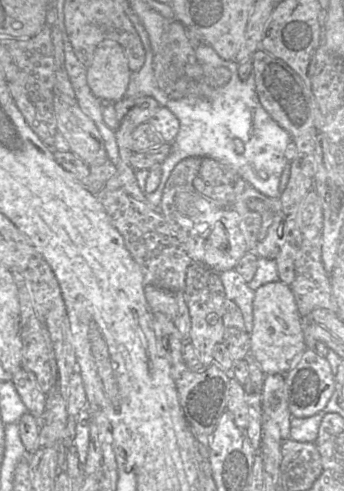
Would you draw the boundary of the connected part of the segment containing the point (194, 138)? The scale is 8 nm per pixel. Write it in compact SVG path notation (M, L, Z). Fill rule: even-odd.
M209 45L195 48L195 55L202 64L222 68L230 73L228 81L221 83L209 96L175 100L168 98L156 84L153 71L153 54L146 52L146 60L139 71L131 73L125 98L150 96L161 107L168 108L180 122L179 132L172 143L170 155L161 164L162 177L159 186L146 195L148 201L159 206L167 180L173 168L190 157L209 157L232 167L242 178L269 198L280 198L282 172L288 161L285 150L292 143L291 136L281 128L261 105L253 75L246 80L238 76L235 60L224 60Z

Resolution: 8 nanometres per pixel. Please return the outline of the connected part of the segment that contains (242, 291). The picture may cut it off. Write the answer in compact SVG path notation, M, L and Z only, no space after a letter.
M226 270L219 273L226 297L234 301L240 308L245 328L250 334L253 329L253 301L255 290L251 289L236 270Z

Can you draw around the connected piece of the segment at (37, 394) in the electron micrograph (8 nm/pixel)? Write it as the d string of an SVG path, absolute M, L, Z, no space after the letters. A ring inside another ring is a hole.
M22 369L12 375L12 382L28 413L40 418L45 409L46 394L41 391L35 374Z

